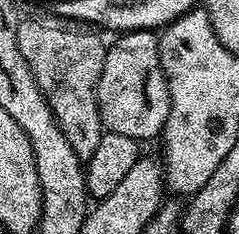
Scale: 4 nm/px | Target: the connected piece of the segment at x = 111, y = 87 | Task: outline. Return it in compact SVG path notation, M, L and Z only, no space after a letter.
M153 30L134 31L117 36L116 41L107 46L102 65L102 75L96 88L96 102L100 108L100 118L105 130L118 135L130 135L134 140L147 143L151 137L159 138L164 131L166 115L170 111L170 91L168 80L160 62L160 39Z

